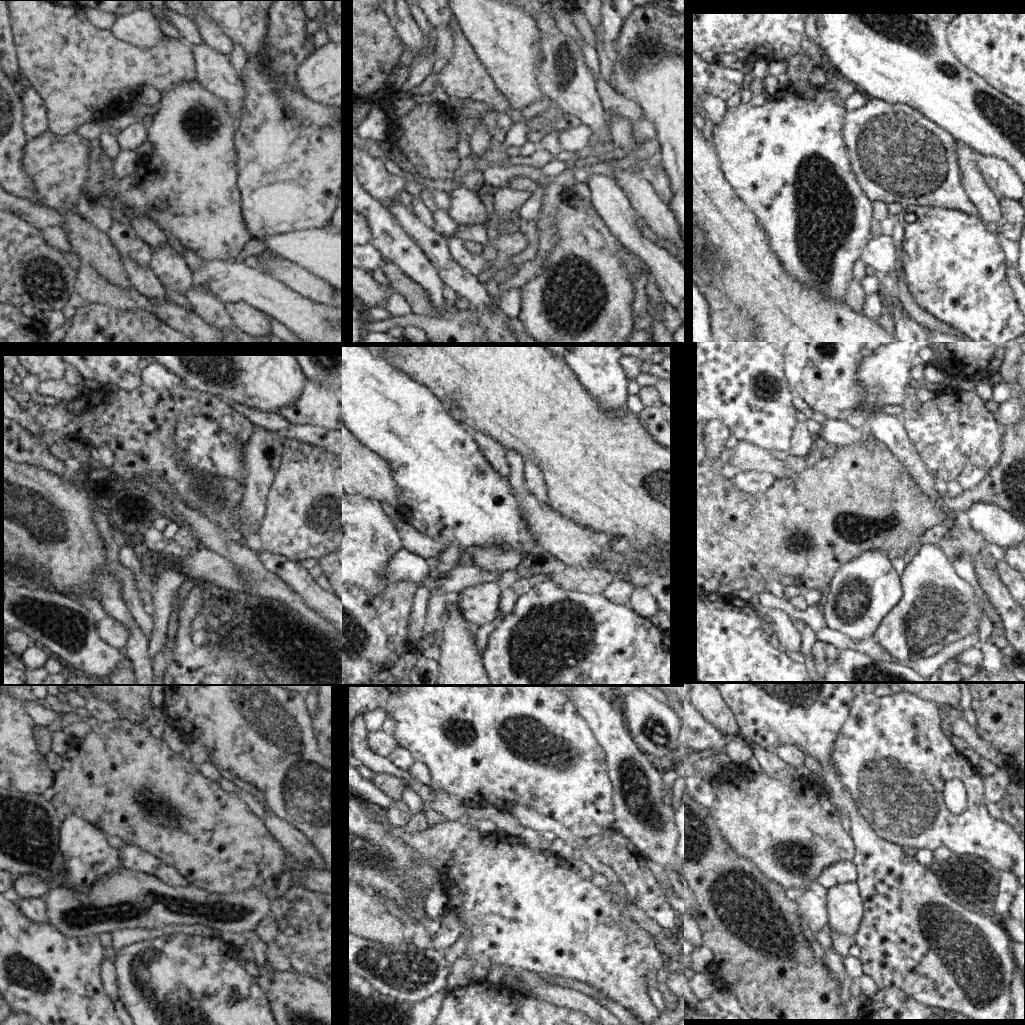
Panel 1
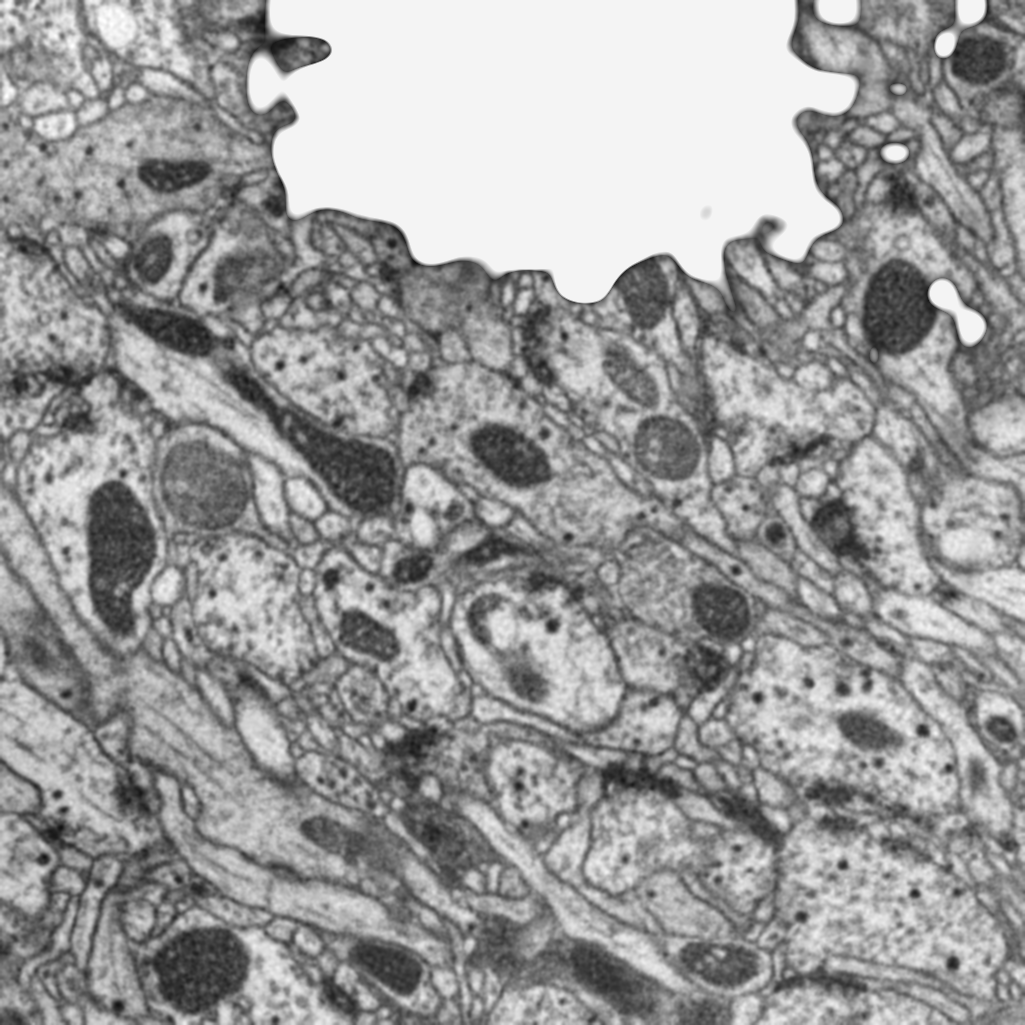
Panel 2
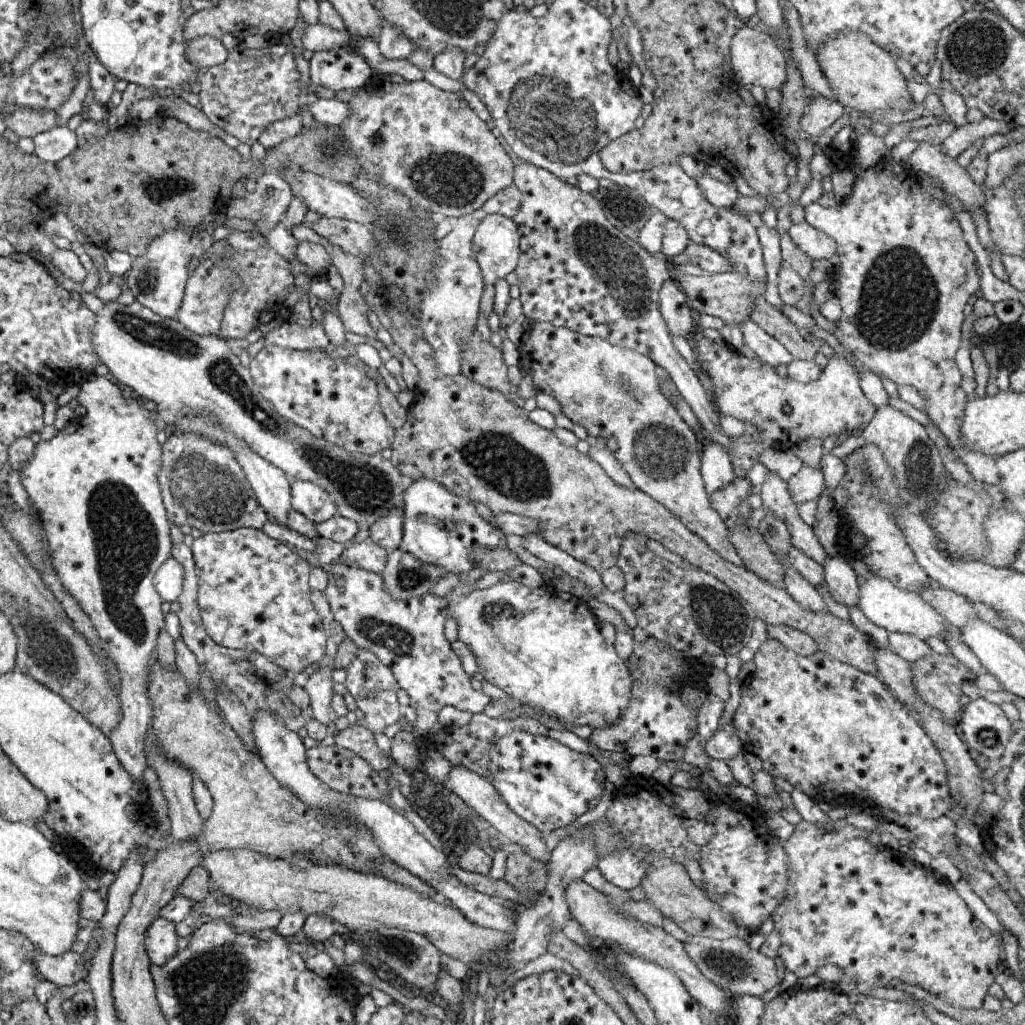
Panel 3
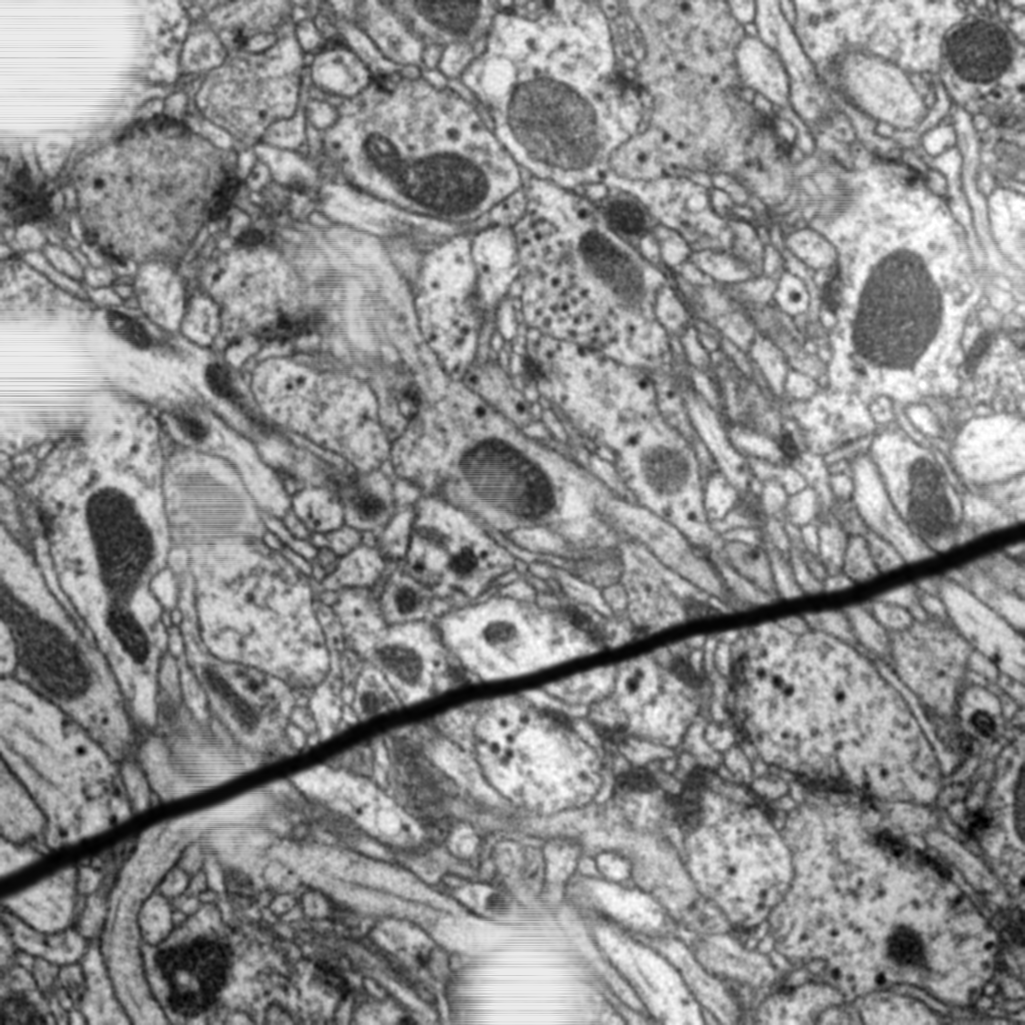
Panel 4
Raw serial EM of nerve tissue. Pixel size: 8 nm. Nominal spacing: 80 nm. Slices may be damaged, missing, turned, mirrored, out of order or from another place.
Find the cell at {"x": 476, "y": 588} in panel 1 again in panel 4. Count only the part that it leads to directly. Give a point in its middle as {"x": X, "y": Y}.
{"x": 156, "y": 923}

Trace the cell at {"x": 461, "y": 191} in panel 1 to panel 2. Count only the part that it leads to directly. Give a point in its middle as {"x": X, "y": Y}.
{"x": 907, "y": 296}

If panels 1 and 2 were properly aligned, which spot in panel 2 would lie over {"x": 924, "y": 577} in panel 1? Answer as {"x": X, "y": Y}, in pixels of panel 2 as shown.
{"x": 235, "y": 226}

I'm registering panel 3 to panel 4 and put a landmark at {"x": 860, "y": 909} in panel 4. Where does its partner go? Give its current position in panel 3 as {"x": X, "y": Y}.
{"x": 863, "y": 917}

